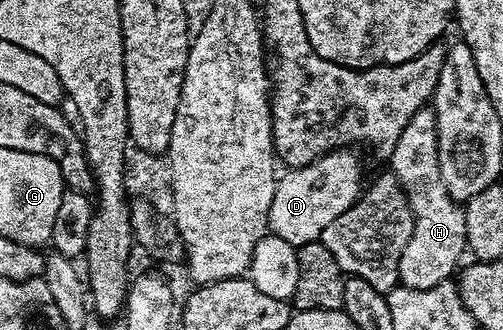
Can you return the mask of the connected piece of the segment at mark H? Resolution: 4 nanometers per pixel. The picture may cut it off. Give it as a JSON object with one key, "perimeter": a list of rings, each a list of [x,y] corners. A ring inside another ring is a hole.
{"perimeter":[[[425,107],[409,119],[405,131],[397,139],[389,158],[390,172],[395,174],[403,188],[406,189],[412,209],[415,211],[415,226],[409,243],[405,243],[405,251],[401,255],[399,264],[400,282],[408,289],[428,289],[437,287],[437,283],[448,280],[456,272],[455,264],[459,256],[467,249],[467,232],[465,231],[464,206],[454,201],[441,179],[441,167],[437,159],[437,131],[435,130],[434,108]]]}

